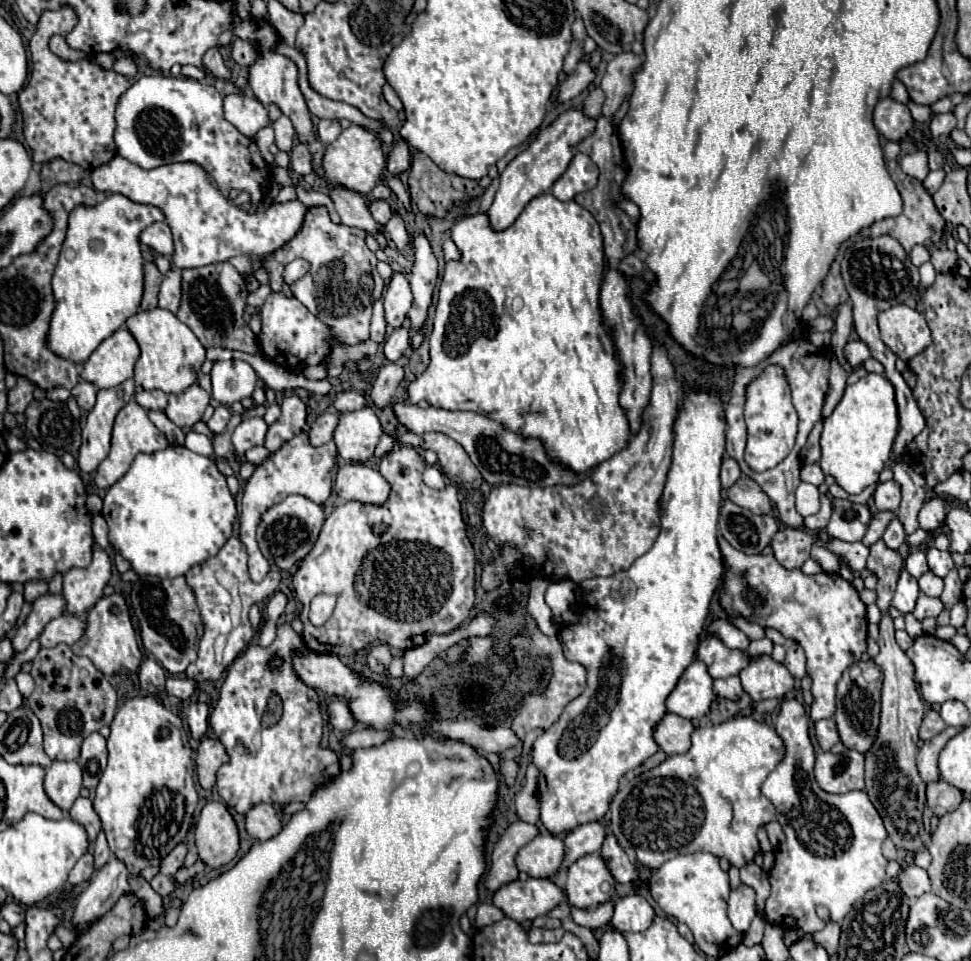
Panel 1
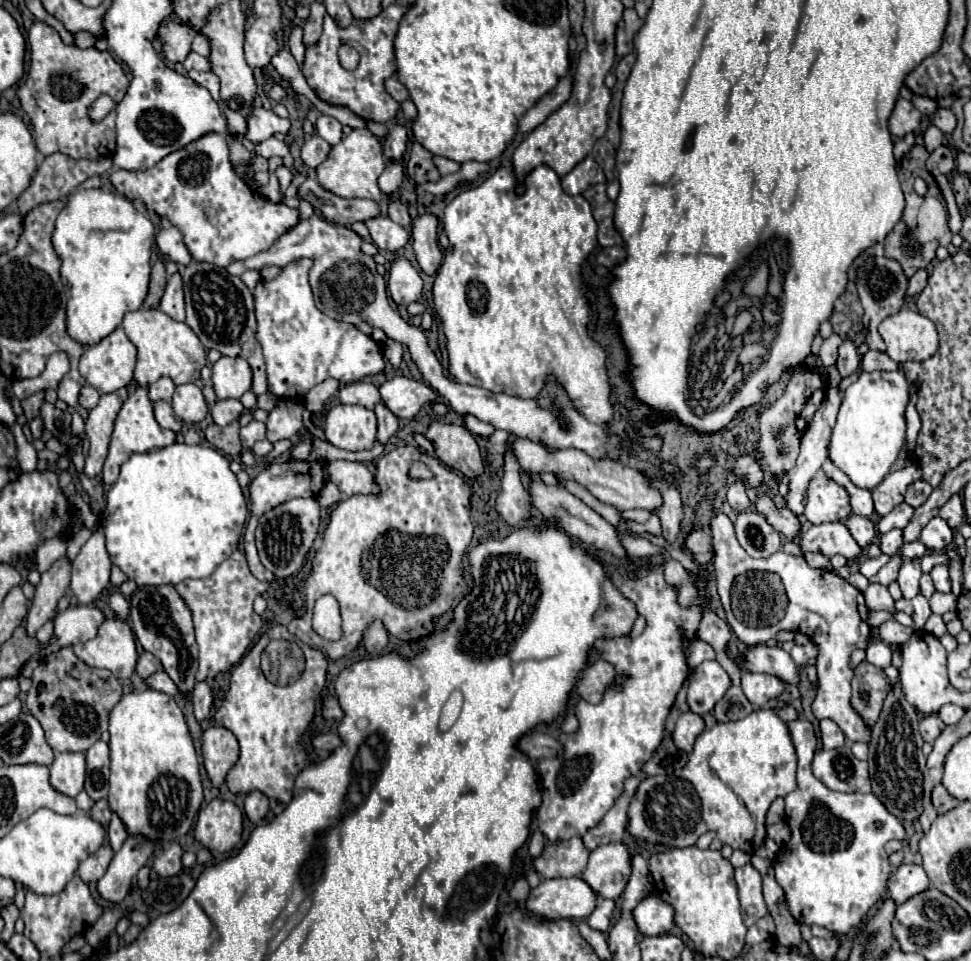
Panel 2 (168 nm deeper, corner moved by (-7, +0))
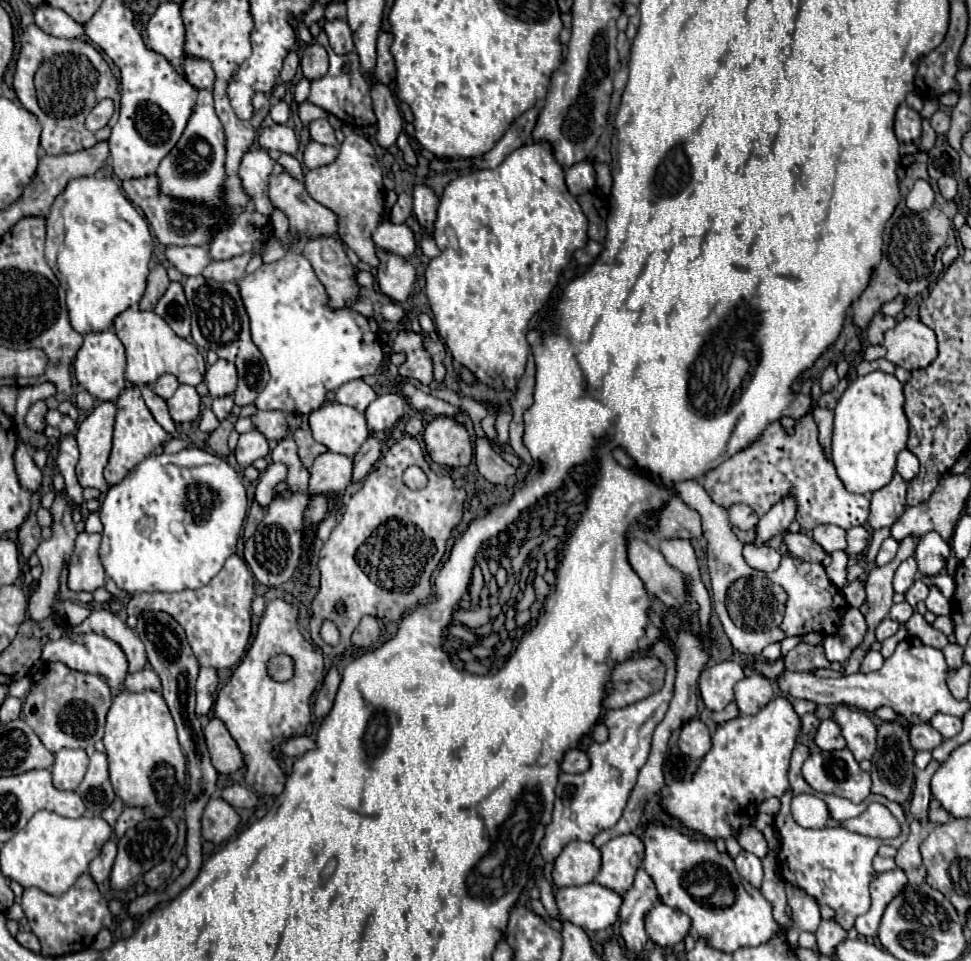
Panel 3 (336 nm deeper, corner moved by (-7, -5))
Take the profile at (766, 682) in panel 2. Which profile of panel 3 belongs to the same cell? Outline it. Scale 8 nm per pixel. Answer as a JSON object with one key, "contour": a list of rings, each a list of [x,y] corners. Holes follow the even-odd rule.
{"contour":[[[760,674],[744,678],[734,688],[734,702],[744,716],[754,716],[774,698],[772,682]]]}

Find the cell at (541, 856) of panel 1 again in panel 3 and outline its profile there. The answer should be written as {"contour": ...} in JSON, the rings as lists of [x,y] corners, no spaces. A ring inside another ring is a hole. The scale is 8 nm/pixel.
{"contour":[[[570,842],[556,858],[552,880],[558,888],[590,884],[600,870],[600,850],[592,842]]]}

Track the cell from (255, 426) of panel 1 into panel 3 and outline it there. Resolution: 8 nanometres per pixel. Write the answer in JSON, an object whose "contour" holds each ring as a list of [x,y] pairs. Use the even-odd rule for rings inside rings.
{"contour":[[[250,430],[246,434],[240,434],[238,438],[238,446],[236,446],[236,460],[242,468],[250,466],[254,460],[258,458],[266,458],[270,452],[270,446],[268,446],[268,440],[264,438],[262,432],[258,430]]]}

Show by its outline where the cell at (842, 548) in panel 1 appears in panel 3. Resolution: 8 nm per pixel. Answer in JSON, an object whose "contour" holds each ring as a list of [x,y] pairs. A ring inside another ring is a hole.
{"contour":[[[822,524],[812,532],[812,538],[830,554],[834,550],[846,548],[846,532],[834,524]]]}

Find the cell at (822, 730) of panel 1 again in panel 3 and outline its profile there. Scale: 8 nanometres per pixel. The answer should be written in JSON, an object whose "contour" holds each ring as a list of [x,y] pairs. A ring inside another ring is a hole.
{"contour":[[[824,720],[816,732],[816,744],[820,750],[842,750],[846,748],[846,740],[842,738],[840,726],[834,720]]]}

